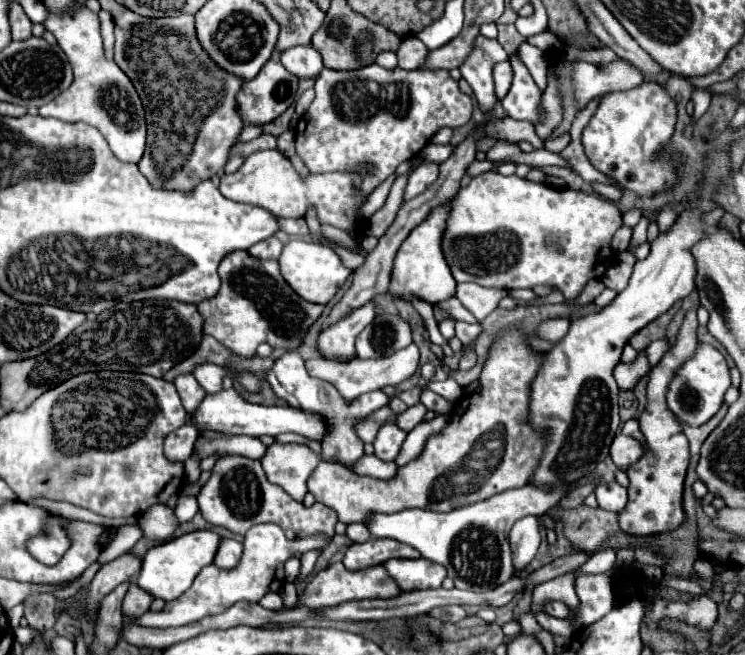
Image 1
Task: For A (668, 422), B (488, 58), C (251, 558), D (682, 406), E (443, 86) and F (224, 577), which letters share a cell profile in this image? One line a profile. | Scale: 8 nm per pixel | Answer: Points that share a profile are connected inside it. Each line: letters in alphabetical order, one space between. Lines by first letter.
A
B
C F
D
E

